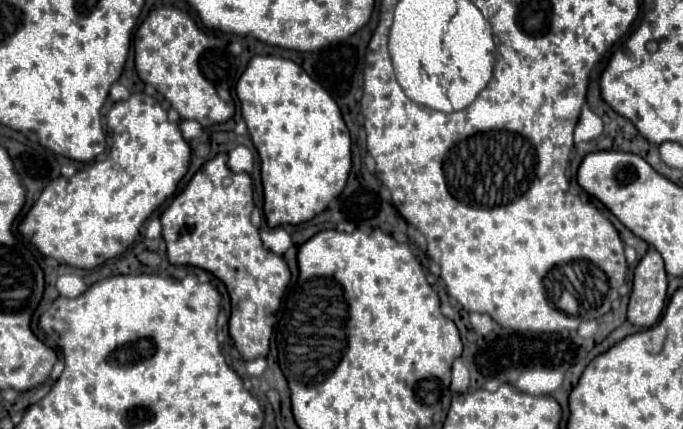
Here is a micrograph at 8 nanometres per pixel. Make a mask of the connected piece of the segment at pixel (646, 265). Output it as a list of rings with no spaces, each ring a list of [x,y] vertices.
[[[649,248],[633,272],[633,292],[629,298],[627,320],[641,328],[653,326],[663,312],[665,298],[667,274],[663,258],[655,248]]]

